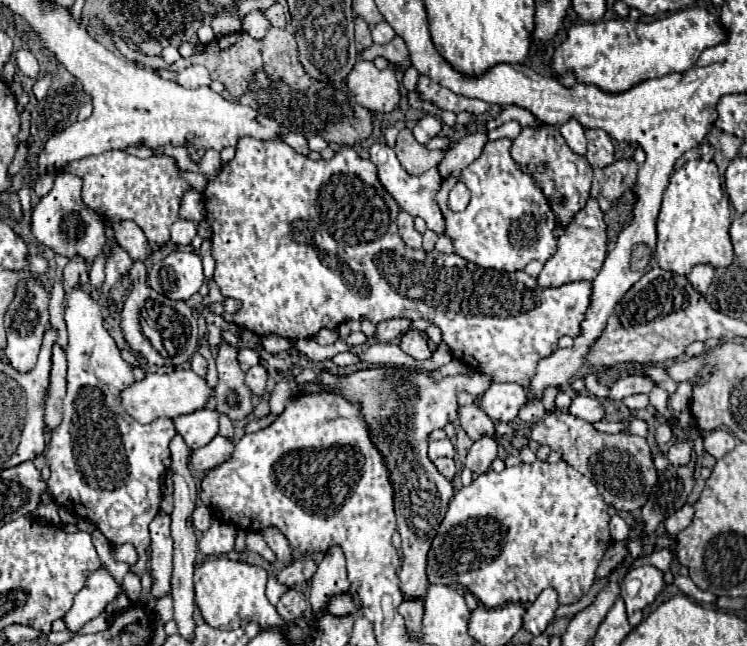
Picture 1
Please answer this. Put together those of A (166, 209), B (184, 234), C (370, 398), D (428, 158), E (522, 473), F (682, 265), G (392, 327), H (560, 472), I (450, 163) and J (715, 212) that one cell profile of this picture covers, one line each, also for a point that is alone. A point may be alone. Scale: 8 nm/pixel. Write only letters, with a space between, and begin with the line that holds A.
A
B
C
D
E H
F J
G
I

